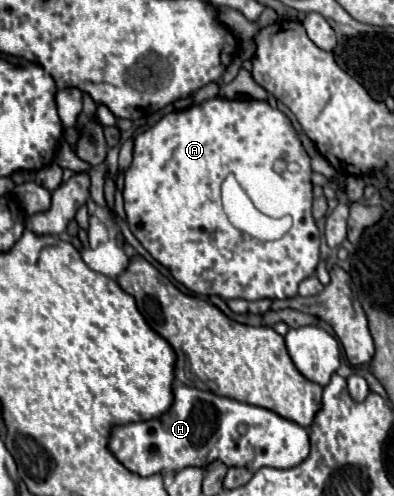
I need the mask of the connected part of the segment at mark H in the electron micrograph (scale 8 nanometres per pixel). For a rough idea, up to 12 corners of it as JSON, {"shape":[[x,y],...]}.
{"shape":[[176,386],[162,418],[114,428],[140,476],[186,466],[292,468],[306,428]]}

